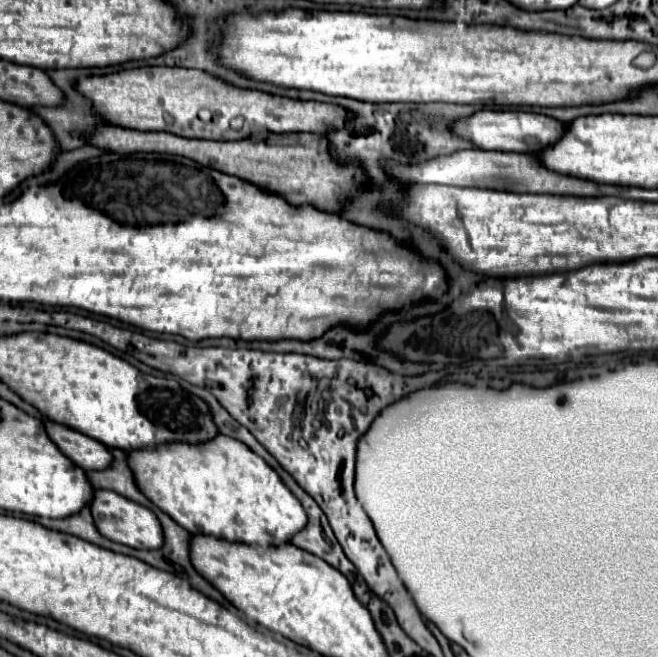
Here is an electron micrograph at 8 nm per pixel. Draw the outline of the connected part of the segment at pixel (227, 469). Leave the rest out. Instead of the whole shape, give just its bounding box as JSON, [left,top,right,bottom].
[129,434,307,544]

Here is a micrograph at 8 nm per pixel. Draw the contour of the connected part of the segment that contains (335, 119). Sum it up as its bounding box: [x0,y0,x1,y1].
[77,66,353,140]

